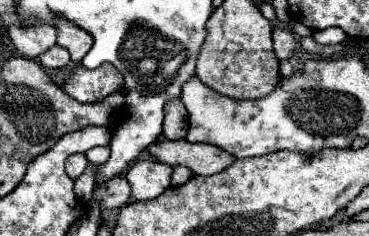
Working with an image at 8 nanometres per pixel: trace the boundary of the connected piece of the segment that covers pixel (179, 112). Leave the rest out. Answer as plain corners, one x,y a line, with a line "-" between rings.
175,97
165,107
165,137
167,139
181,139
187,133
187,109
181,103
181,97

